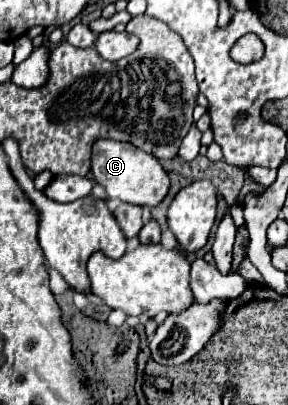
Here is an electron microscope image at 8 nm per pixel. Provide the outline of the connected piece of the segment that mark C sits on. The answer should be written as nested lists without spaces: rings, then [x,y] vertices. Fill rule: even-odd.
[[[96,140],[92,146],[92,174],[94,180],[106,188],[108,198],[120,198],[128,204],[138,206],[156,206],[162,202],[170,188],[168,174],[156,158],[148,152],[140,152],[134,144],[114,142],[114,140]]]

